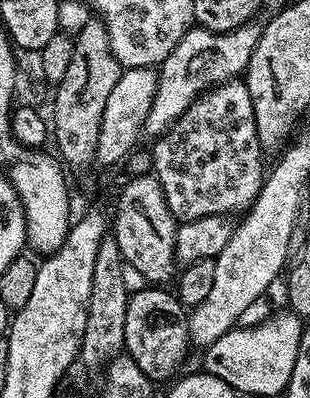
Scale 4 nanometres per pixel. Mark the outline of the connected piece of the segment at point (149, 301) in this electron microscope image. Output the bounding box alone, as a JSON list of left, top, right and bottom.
[124,285,190,380]

